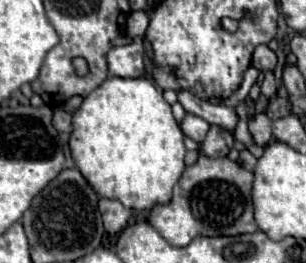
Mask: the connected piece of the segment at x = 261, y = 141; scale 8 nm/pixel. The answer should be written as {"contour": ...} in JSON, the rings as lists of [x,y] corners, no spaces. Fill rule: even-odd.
{"contour":[[[255,114],[249,120],[249,132],[259,146],[269,144],[269,140],[271,140],[271,120],[265,114]]]}

